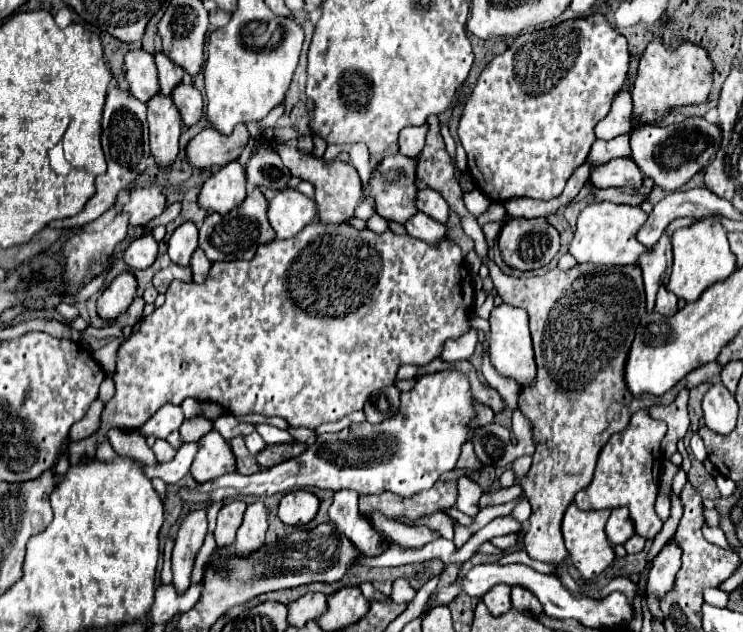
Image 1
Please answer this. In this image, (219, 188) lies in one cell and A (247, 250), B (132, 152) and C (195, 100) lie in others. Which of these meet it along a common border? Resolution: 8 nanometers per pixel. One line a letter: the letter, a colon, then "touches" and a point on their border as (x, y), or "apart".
A: touches (232, 208)
B: apart
C: apart

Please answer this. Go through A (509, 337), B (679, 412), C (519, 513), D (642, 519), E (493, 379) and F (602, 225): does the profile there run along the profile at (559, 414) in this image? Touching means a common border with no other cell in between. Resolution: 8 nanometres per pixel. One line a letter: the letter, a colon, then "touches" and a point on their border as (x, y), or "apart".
A: touches (530, 337)
B: touches (672, 402)
C: touches (530, 509)
D: touches (602, 448)
E: touches (518, 397)
F: touches (607, 265)

